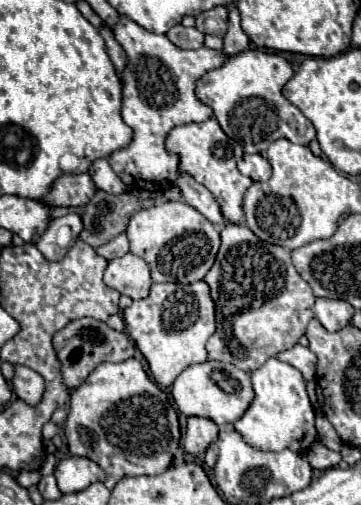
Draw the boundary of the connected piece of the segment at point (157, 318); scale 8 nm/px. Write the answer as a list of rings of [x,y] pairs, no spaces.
[[[204,280],[200,282],[194,282],[194,284],[188,284],[188,286],[180,286],[180,284],[152,284],[152,290],[150,290],[150,296],[144,298],[144,300],[134,300],[132,306],[124,308],[122,310],[122,316],[124,316],[124,324],[126,324],[126,330],[130,334],[130,338],[136,342],[138,350],[144,354],[148,366],[150,366],[150,372],[156,380],[158,386],[172,386],[172,382],[176,380],[176,376],[192,366],[192,364],[200,364],[208,358],[206,354],[206,340],[214,334],[214,302],[210,298],[210,288]]]

